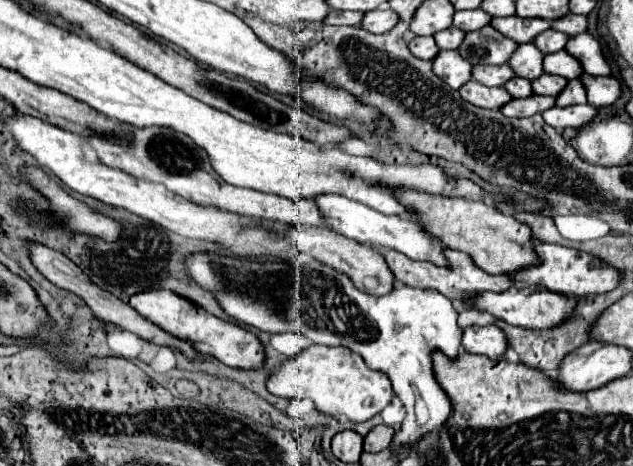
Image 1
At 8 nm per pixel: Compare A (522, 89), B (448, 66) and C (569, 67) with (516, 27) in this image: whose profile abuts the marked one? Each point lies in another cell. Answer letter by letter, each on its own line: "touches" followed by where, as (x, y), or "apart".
A: apart
B: apart
C: apart

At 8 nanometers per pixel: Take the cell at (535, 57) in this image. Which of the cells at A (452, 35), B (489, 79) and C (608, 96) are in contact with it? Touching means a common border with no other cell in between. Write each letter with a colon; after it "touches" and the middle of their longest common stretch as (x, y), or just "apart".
A: apart
B: touches (511, 68)
C: apart

